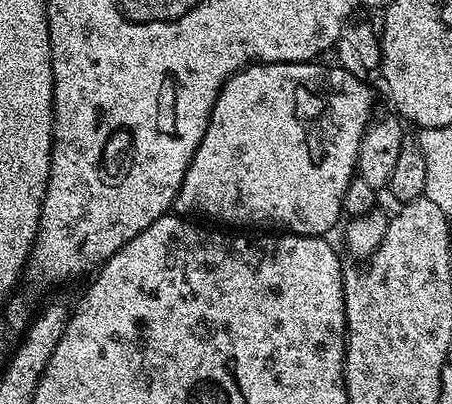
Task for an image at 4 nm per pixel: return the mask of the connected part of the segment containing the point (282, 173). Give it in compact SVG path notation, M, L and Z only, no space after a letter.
M268 61L265 63L255 63L247 65L245 69L241 69L239 73L233 73L225 83L222 84L222 90L218 92L218 99L212 111L210 112L210 122L208 127L204 131L204 135L200 139L200 147L196 147L196 155L192 159L192 163L188 167L188 171L184 175L182 180L182 186L178 192L178 197L174 200L172 206L173 212L178 215L194 215L190 213L203 213L206 217L215 217L218 221L223 221L223 226L226 227L238 227L234 225L258 225L263 221L264 224L279 225L279 230L285 231L290 235L297 235L299 237L320 237L329 234L329 229L333 227L338 221L338 216L343 216L344 210L342 204L344 203L344 191L348 191L348 183L356 176L358 152L360 151L361 137L365 133L365 129L371 123L372 118L375 116L376 110L374 110L374 93L369 88L371 87L367 82L356 79L356 75L352 75L347 69L339 67L337 64L331 63L331 65L318 65L322 63L311 63L308 61Z

